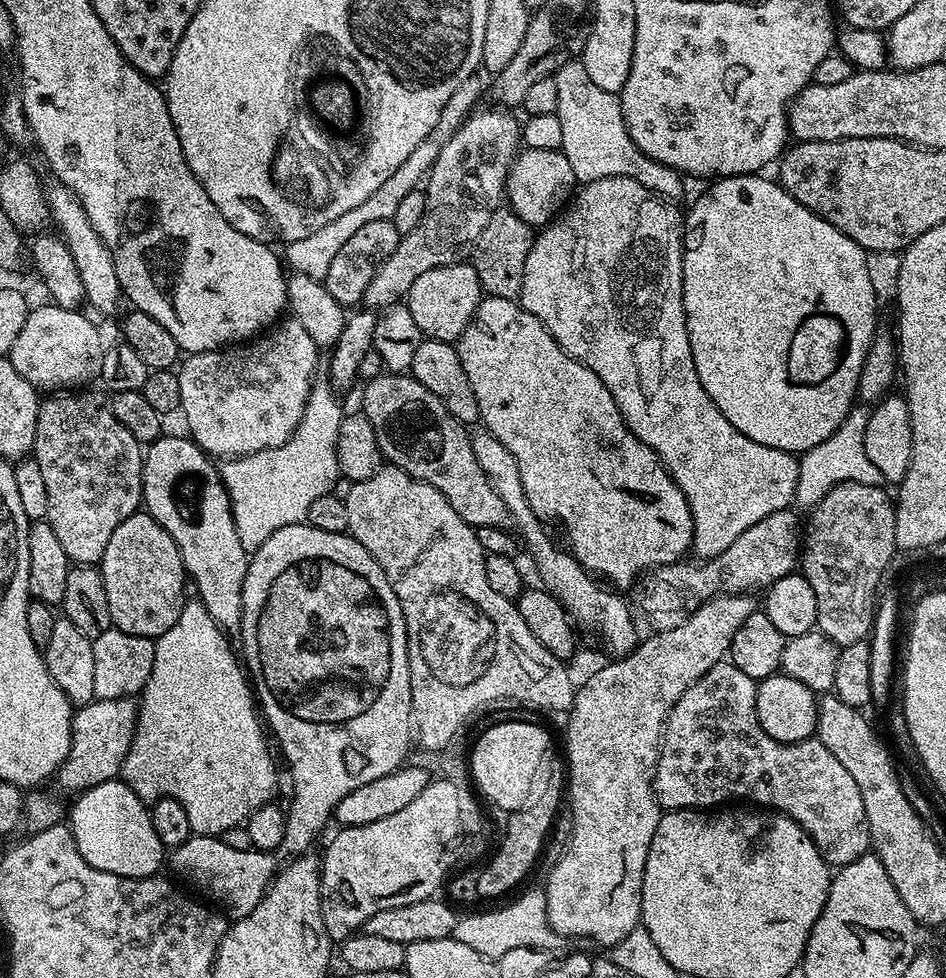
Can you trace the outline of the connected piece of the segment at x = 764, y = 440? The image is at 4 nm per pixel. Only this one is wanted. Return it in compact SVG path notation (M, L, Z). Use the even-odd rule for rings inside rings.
M764 174L726 176L709 184L712 185L693 202L688 216L686 212L682 220L684 230L684 309L686 310L686 326L690 334L690 350L694 354L694 370L698 370L698 378L702 382L706 394L710 394L714 406L718 406L718 410L722 410L722 414L728 419L730 426L734 426L739 432L746 434L746 438L750 438L762 446L770 446L774 450L793 454L809 452L814 446L818 446L818 442L826 442L826 438L830 438L830 434L834 434L834 430L838 430L840 423L848 417L848 411L854 407L858 378L862 374L862 362L870 350L872 337L876 335L878 327L878 321L876 321L876 288L872 285L872 272L868 269L869 253L865 252L862 246L858 246L858 242L854 242L854 238L846 238L846 234L842 234L842 230L830 226L830 222L826 222L818 214L814 214L806 206L802 206L775 179L767 180Z

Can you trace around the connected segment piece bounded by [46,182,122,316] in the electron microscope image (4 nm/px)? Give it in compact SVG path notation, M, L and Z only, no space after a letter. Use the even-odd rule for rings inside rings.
M59 182L49 183L46 188L48 198L48 215L55 231L64 241L67 250L78 268L78 275L82 280L82 290L86 304L104 316L112 316L122 305L122 293L118 274L114 270L114 258L110 250L102 242L98 230L90 226L90 218L86 218L86 210L74 193L66 185Z

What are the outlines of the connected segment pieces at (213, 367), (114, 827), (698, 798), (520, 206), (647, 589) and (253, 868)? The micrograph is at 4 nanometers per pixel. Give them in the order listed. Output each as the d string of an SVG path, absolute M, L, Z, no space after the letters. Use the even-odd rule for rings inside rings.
M295 318L281 319L251 342L215 352L185 355L178 368L178 394L179 411L184 412L184 420L188 423L187 435L212 458L249 456L267 448L282 446L292 437L306 410L306 398L310 398L312 379L316 376L317 359L314 338L306 334L302 322Z
M123 779L107 780L90 790L79 793L76 800L70 804L70 811L67 813L66 820L72 829L72 836L78 846L78 854L94 866L94 870L106 870L110 874L118 874L126 878L141 880L147 876L155 876L161 871L160 863L165 863L166 849L163 842L158 838L154 830L154 822L149 805L141 800L130 786L125 784Z
M721 662L715 664L710 670L706 670L706 674L702 674L702 678L698 678L698 682L694 682L694 686L690 686L690 690L686 690L686 694L682 694L682 698L678 698L678 702L674 702L674 710L670 710L668 721L664 724L664 736L660 740L660 757L656 763L656 773L652 779L652 788L656 792L656 801L659 802L661 809L695 808L697 810L712 810L717 806L727 805L724 804L727 800L740 800L743 796L748 796L749 802L752 803L749 805L780 812L794 822L798 822L802 826L802 830L806 830L806 834L814 842L814 846L818 846L824 861L833 869L845 868L850 862L869 855L872 842L870 826L867 824L866 809L862 804L861 791L858 790L853 775L838 762L833 754L830 754L830 750L817 738L799 740L797 744L783 744L774 738L770 738L770 734L766 734L758 722L756 685L757 681L752 680L750 674L742 674L742 670L738 670L738 666L734 666L730 662Z
M523 149L512 161L505 195L513 212L533 228L549 223L573 195L578 181L570 162L561 151Z
M787 508L767 515L760 522L756 522L754 526L750 526L750 529L744 530L722 554L707 561L696 562L700 564L692 564L690 560L683 560L649 569L641 577L641 580L633 585L628 600L631 621L634 622L637 639L645 639L651 633L674 630L675 627L682 626L682 623L686 622L686 618L694 610L720 593L739 595L755 592L754 590L758 588L764 590L780 578L785 577L786 574L795 571L802 550L802 526L801 523L798 524L798 518L795 514L798 515L793 509Z
M195 834L186 842L182 842L182 846L173 848L170 852L170 864L172 860L173 870L189 884L187 887L197 888L205 901L219 906L232 922L246 918L252 913L254 906L262 902L272 881L278 875L276 858L271 852L233 850L231 846L226 846L224 839L219 836Z

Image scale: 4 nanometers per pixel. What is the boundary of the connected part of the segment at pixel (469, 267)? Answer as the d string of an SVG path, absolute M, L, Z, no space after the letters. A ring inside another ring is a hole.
M461 262L426 270L426 274L420 275L414 286L410 286L406 307L418 325L421 337L455 342L474 318L481 299L482 289L474 266L470 262Z

